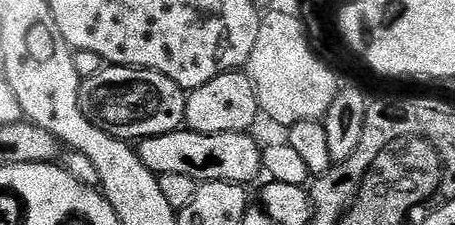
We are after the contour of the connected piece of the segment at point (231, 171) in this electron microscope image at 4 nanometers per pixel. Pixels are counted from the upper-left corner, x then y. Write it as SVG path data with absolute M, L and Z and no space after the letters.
M182 127L167 135L142 137L136 146L143 164L158 175L187 175L198 183L229 181L232 185L248 186L263 173L263 149L249 133L207 135Z

